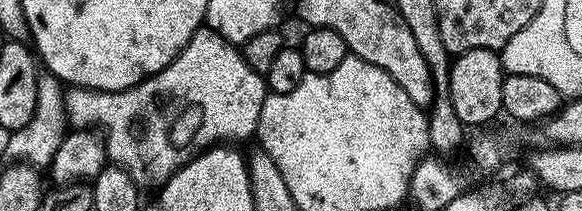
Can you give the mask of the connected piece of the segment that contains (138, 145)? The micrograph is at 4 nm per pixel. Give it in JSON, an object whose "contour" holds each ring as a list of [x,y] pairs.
{"contour":[[[202,27],[172,59],[172,63],[140,84],[120,92],[101,92],[73,86],[64,93],[64,105],[67,122],[73,128],[85,130],[95,127],[102,130],[107,160],[128,171],[138,187],[146,190],[164,187],[182,166],[189,165],[211,147],[253,138],[267,92],[263,74],[253,70],[231,42],[213,29]]]}

